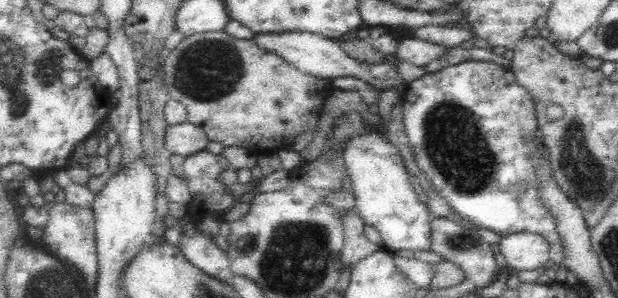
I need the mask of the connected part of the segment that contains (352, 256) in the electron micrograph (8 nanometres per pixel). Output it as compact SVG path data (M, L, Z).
M345 208L339 218L343 232L344 246L341 260L355 265L361 258L378 250L377 246L364 236L365 222L354 208Z

